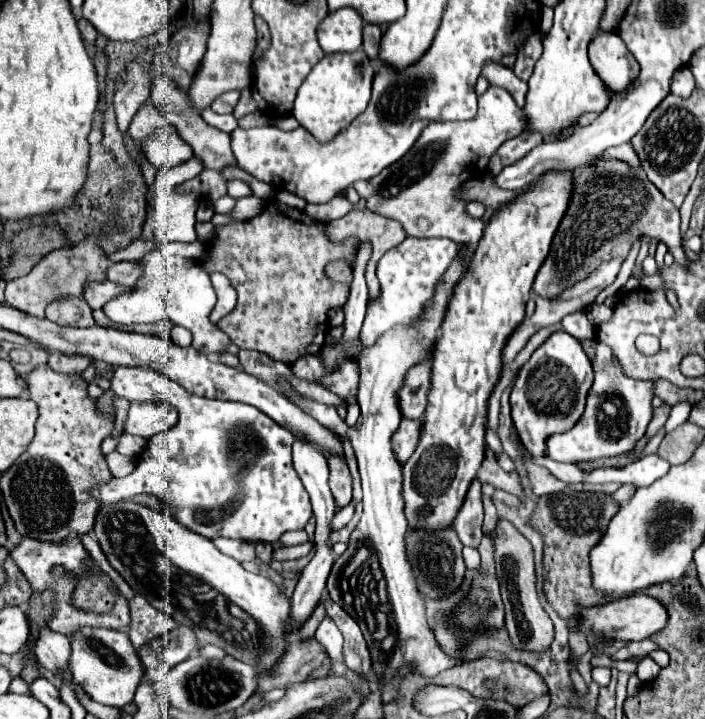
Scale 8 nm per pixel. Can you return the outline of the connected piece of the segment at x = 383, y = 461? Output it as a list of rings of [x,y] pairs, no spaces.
[[[459,250],[459,258],[455,264],[447,268],[447,276],[443,276],[443,288],[435,294],[435,308],[427,312],[419,324],[407,324],[403,328],[391,328],[385,332],[371,348],[365,348],[357,358],[361,366],[361,382],[357,402],[361,406],[361,416],[353,428],[341,422],[335,408],[325,404],[315,404],[315,400],[305,398],[291,390],[285,378],[277,378],[277,386],[283,394],[293,400],[303,412],[313,416],[319,424],[333,430],[341,438],[349,438],[355,458],[359,462],[361,482],[363,482],[363,516],[359,526],[351,534],[347,550],[333,562],[333,570],[327,580],[327,590],[331,600],[335,600],[361,628],[371,660],[375,678],[383,680],[383,702],[391,702],[399,696],[401,680],[395,678],[395,672],[403,664],[417,664],[417,672],[423,676],[437,676],[445,668],[453,668],[455,660],[451,660],[435,642],[425,618],[423,598],[417,590],[411,564],[405,554],[405,534],[407,534],[407,518],[403,514],[403,496],[401,496],[401,466],[391,452],[391,436],[403,414],[399,414],[399,388],[403,386],[405,374],[419,362],[431,360],[433,342],[437,340],[437,330],[443,320],[443,308],[447,308],[447,296],[451,296],[455,282],[461,278],[465,250]]]

